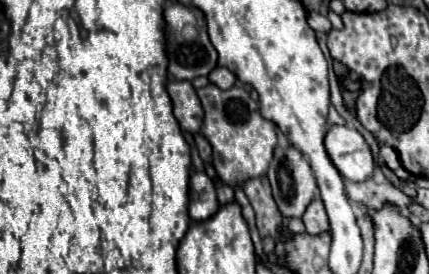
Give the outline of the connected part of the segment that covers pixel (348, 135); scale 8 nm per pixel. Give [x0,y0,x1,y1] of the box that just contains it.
[325,125,375,181]

